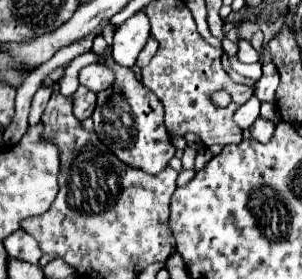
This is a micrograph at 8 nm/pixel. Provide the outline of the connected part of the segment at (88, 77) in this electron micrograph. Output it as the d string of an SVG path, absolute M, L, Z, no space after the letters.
M91 64L79 72L79 82L91 88L93 92L101 92L101 90L107 90L115 82L115 74L105 64Z

